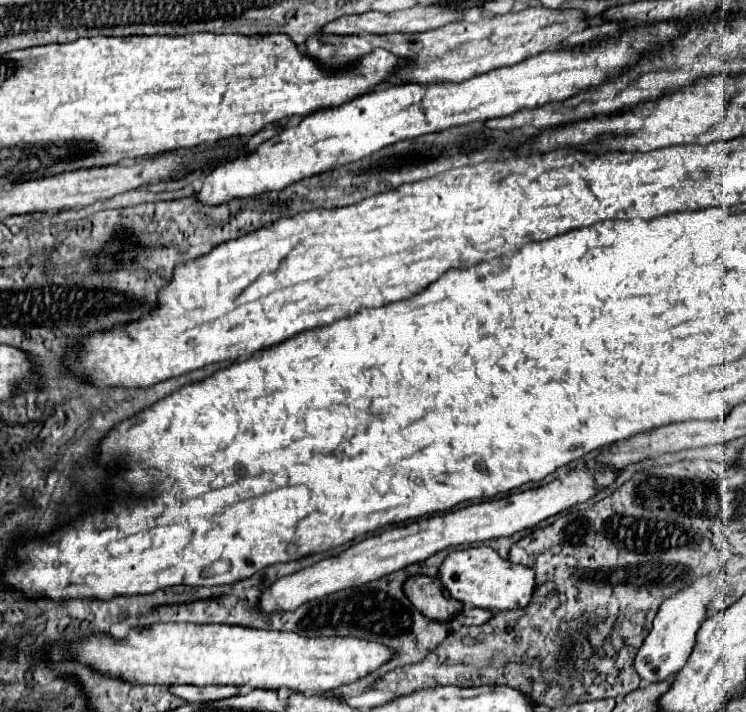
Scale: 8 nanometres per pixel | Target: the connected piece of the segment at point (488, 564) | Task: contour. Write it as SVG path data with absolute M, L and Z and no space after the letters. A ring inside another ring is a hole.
M469 546L463 550L451 552L441 564L439 578L443 586L449 590L449 594L455 600L463 602L467 608L487 608L493 612L527 608L535 592L533 570L527 566L517 566L517 564L511 564L509 560L503 560L489 546Z

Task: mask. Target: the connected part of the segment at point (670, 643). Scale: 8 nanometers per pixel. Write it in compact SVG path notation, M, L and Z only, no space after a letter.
M703 576L693 586L685 588L683 592L679 592L673 598L663 602L663 606L657 612L657 618L653 620L653 630L649 632L649 636L641 644L639 652L635 654L635 670L645 682L649 682L649 684L665 682L685 666L685 662L693 650L693 644L695 644L695 634L697 634L701 622L707 618L705 610L715 594L715 586L717 584L715 584L713 576Z

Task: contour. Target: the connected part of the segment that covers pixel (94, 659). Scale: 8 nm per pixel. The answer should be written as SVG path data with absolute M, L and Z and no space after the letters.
M153 624L149 628L133 628L125 640L113 642L105 634L89 636L85 640L73 642L71 650L77 658L99 672L107 672L111 676L121 676L129 682L137 684L235 684L235 686L251 686L251 688L273 688L279 690L283 686L305 692L305 694L325 694L339 686L357 682L367 674L387 664L395 654L393 648L353 638L353 636L329 636L329 638L307 638L295 632L277 632L277 630L257 630L257 628L243 628L243 626L225 626L225 624Z

